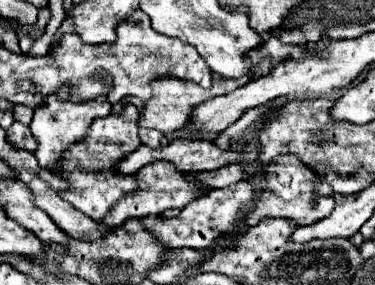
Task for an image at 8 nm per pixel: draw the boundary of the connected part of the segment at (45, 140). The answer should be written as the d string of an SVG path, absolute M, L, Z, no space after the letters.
M58 89L55 93L45 98L41 107L35 109L33 121L31 121L31 131L35 135L35 139L39 141L39 149L35 151L35 157L39 161L39 165L43 169L59 169L61 167L61 159L63 159L63 151L69 149L73 143L81 141L87 131L89 125L97 119L97 117L107 117L111 113L111 103L103 101L103 97L99 97L99 101L85 101L85 103L71 103L67 97L67 89Z

